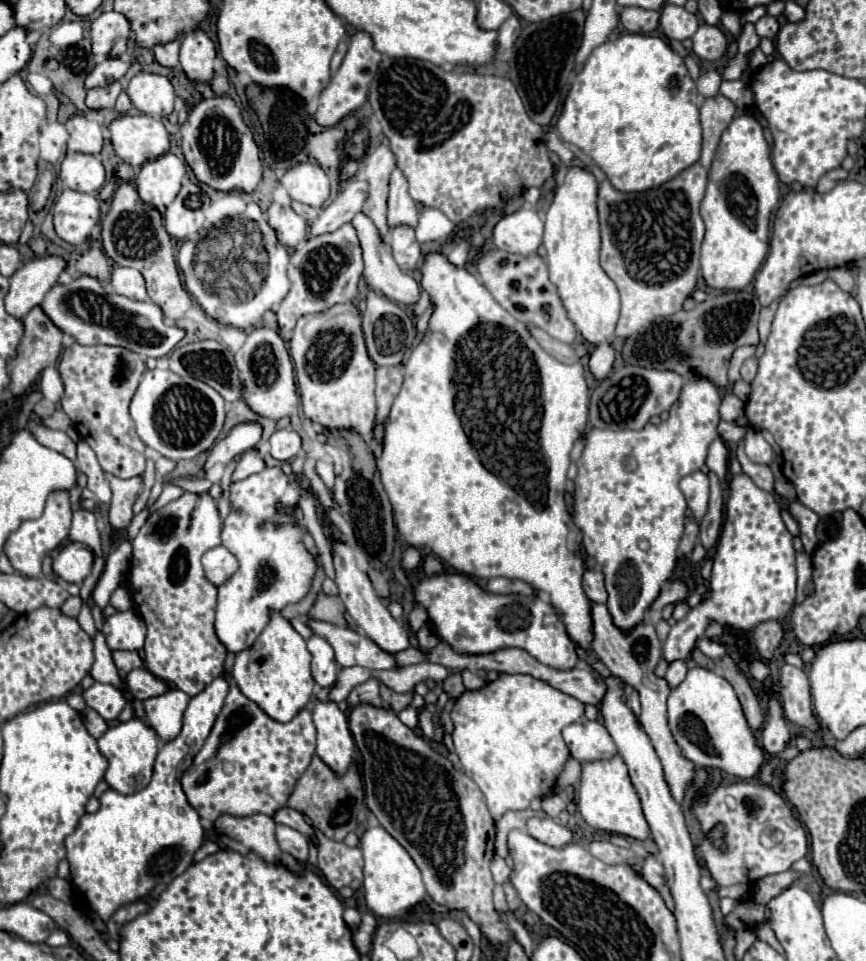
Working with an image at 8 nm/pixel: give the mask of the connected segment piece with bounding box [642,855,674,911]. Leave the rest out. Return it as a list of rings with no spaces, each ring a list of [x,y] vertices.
[[[648,855],[646,857],[646,863],[642,865],[642,877],[662,895],[662,899],[664,899],[664,903],[666,903],[666,907],[670,909],[670,911],[674,911],[674,901],[672,901],[672,895],[670,895],[670,891],[668,891],[668,887],[664,885],[664,877],[662,877],[662,873],[664,873],[664,869],[662,869],[662,865],[652,857],[652,855]]]

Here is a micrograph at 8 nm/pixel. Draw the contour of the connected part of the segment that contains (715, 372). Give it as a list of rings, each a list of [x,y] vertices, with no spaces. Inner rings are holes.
[[[726,291],[722,295],[710,295],[690,311],[678,311],[674,315],[654,319],[634,335],[630,335],[622,347],[622,359],[628,365],[654,367],[678,371],[682,377],[692,373],[708,377],[720,387],[726,387],[726,375],[730,355],[740,345],[758,345],[758,315],[760,303],[754,291]]]

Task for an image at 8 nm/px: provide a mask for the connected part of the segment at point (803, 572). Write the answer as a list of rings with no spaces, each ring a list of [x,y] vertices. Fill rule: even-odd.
[[[798,553],[796,555],[796,565],[798,565],[798,595],[796,595],[796,605],[804,601],[804,585],[812,577],[812,557],[808,553]]]

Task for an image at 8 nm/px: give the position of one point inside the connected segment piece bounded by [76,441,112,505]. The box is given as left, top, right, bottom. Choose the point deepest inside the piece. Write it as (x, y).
(86, 461)

